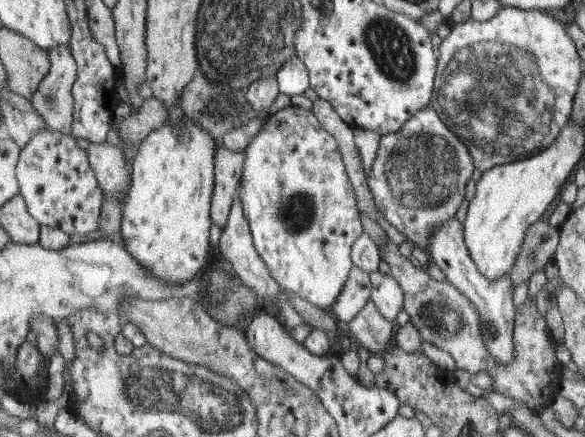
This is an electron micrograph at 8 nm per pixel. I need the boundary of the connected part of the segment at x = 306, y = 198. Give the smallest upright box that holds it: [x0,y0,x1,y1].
[240,105,362,311]

